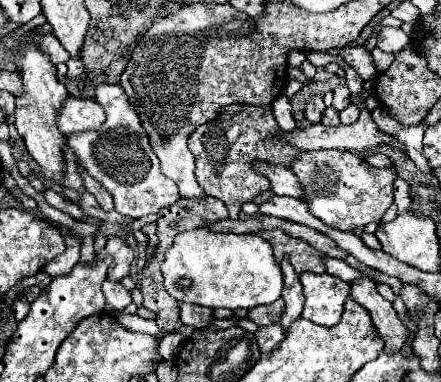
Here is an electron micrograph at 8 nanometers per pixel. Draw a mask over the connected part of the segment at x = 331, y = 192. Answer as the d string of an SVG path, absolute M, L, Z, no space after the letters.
M309 151L301 153L291 171L297 175L305 197L303 201L309 205L309 211L335 229L355 229L365 227L385 215L385 211L393 205L391 185L397 179L393 169L377 169L371 167L363 157L351 151Z

